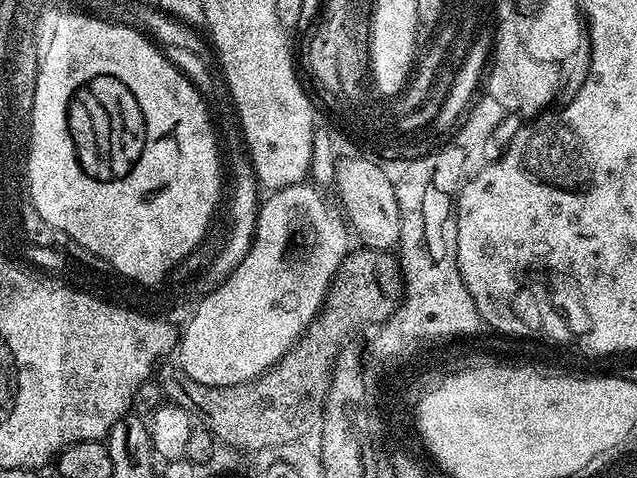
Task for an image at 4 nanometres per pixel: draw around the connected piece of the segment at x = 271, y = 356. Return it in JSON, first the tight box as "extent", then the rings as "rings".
{"extent":[179,182,351,386],"rings":[[[309,182],[292,184],[286,188],[279,188],[268,193],[264,197],[263,203],[257,209],[257,230],[253,233],[253,245],[247,250],[243,262],[235,266],[233,273],[223,282],[223,286],[215,288],[213,292],[200,297],[200,304],[192,312],[193,317],[186,326],[186,332],[182,334],[181,345],[179,347],[179,367],[186,376],[190,376],[195,382],[203,386],[235,386],[239,382],[248,382],[257,376],[261,376],[273,365],[278,364],[287,353],[293,349],[305,334],[305,329],[317,319],[320,311],[325,306],[325,298],[329,295],[329,289],[333,286],[333,280],[337,277],[337,271],[341,269],[341,264],[351,251],[349,236],[351,240],[351,229],[343,215],[342,209],[336,203],[328,204],[325,201],[326,194],[320,187]]]}

